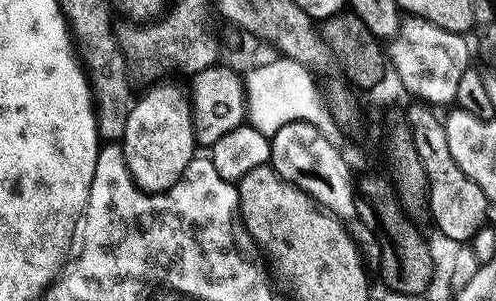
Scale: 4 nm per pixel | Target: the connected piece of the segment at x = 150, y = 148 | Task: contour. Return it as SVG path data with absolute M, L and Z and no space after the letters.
M166 83L155 84L131 104L128 127L124 127L120 142L130 177L144 193L165 193L171 189L196 156L194 121L190 118L187 94L174 85L162 84Z

